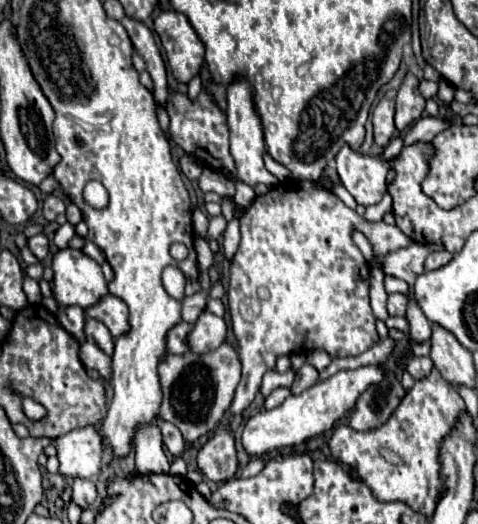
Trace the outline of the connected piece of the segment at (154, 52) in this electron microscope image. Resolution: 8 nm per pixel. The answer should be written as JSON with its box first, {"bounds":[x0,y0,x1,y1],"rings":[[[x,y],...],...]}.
{"bounds":[120,18,168,110],"rings":[[[122,18],[120,24],[126,28],[130,40],[132,40],[132,46],[134,50],[144,58],[146,62],[146,70],[150,72],[152,76],[152,82],[154,82],[154,90],[152,90],[152,96],[156,100],[156,104],[160,108],[166,110],[166,100],[168,100],[168,82],[166,82],[166,68],[164,68],[164,62],[162,62],[162,56],[160,56],[160,50],[154,42],[154,36],[152,32],[138,20],[130,20],[130,18]]]}

